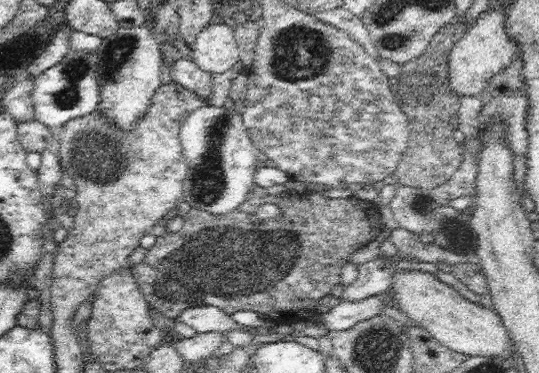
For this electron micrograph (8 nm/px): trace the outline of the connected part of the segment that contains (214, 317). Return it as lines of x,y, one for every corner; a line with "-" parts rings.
201,306
185,308
181,311
178,319
187,326
193,328
197,333
203,332
225,332
230,330
248,331
249,326
237,324
223,309
217,306

